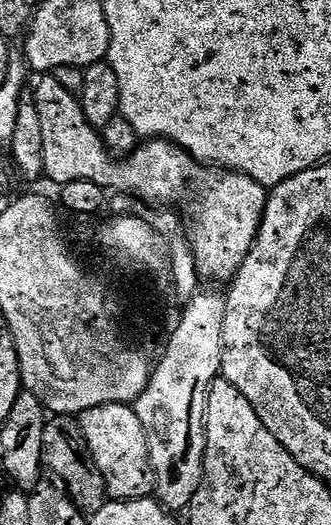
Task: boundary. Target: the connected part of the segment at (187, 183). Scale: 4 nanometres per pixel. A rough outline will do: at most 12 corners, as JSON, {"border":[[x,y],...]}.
{"border":[[53,74],[32,87],[45,178],[190,222],[199,280],[229,284],[267,188],[169,139],[119,158]]}

